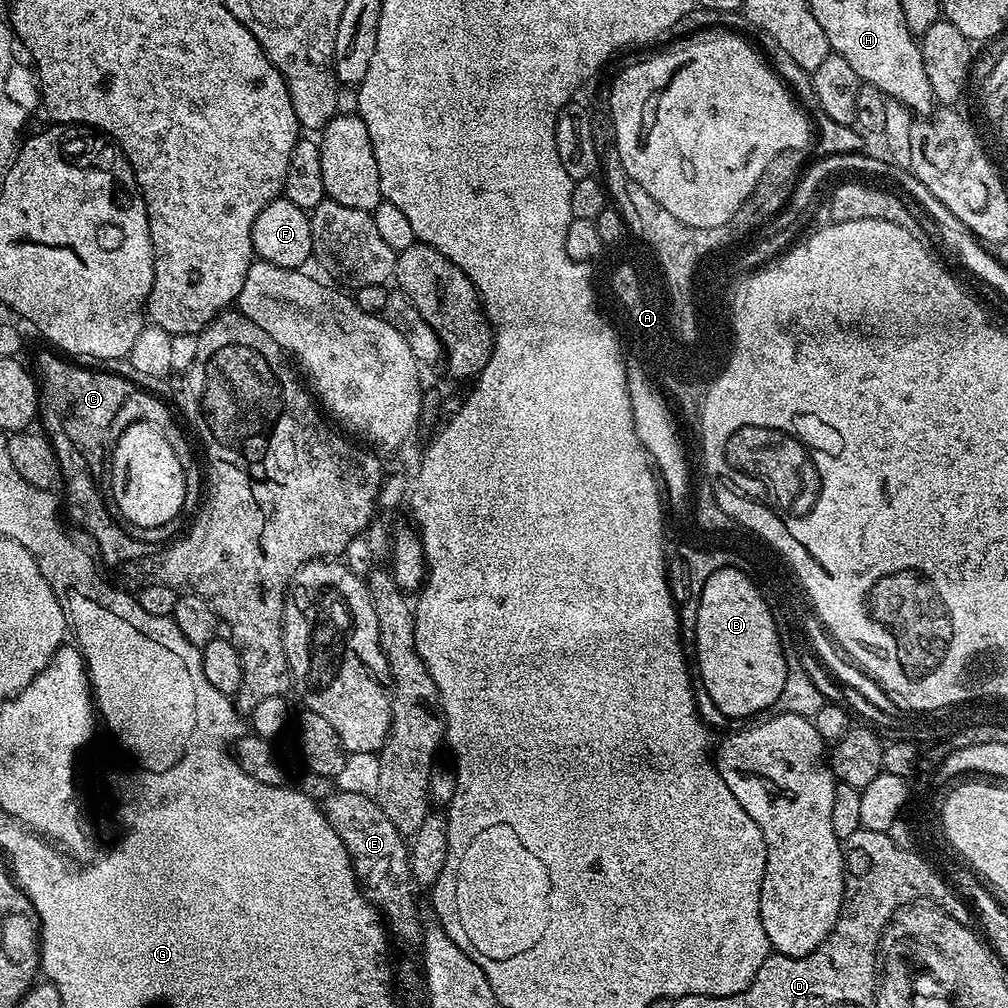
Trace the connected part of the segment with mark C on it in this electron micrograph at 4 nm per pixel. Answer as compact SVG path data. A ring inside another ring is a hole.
M47 351L38 356L38 366L41 372L39 375L43 384L40 392L44 410L52 416L56 414L63 416L62 427L72 441L76 443L81 441L76 432L82 430L85 447L90 450L91 448L98 449L102 444L102 439L106 440L109 437L111 422L132 391L132 384L114 372L90 371L74 365L77 363L53 351Z

